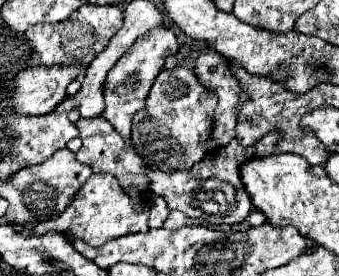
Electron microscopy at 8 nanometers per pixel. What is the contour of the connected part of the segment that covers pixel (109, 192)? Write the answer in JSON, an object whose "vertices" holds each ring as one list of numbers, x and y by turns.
{"vertices":[[97,173,87,179,87,183,81,187,79,195,75,195,71,205,59,215,59,219,39,223,37,227,33,227,31,235,43,235,47,231,73,235,73,237,83,239,87,245,101,247,103,243,107,243,111,239,149,231,149,207,143,199,131,199,127,193,123,193,115,175]]}

